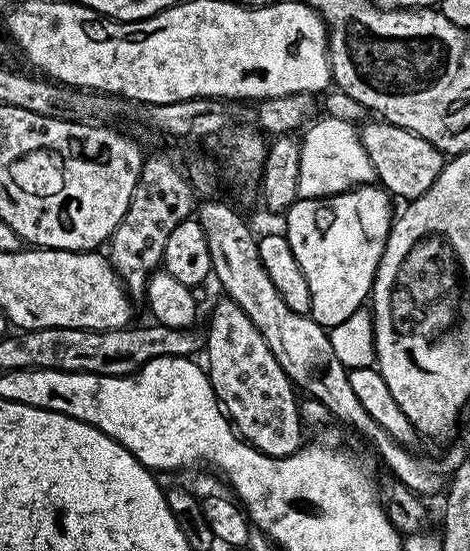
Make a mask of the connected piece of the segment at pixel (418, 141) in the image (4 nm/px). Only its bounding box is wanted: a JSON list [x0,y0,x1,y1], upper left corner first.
[360,118,444,202]

